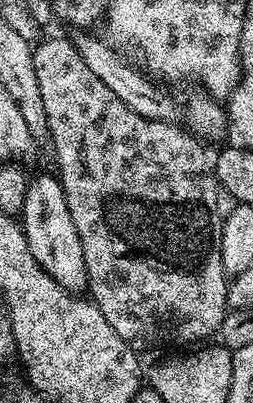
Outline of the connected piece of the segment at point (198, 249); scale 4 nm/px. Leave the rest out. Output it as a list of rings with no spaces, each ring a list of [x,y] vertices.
[[[43,37],[33,47],[32,68],[36,68],[36,81],[40,84],[40,97],[44,100],[44,116],[48,118],[49,145],[54,146],[54,158],[58,161],[56,177],[64,188],[64,196],[68,200],[68,212],[72,212],[72,224],[76,224],[76,236],[80,236],[80,248],[84,248],[84,268],[88,272],[86,284],[89,297],[94,305],[100,308],[104,320],[112,324],[116,336],[120,336],[120,340],[128,343],[135,352],[162,350],[165,346],[190,348],[213,339],[228,312],[226,304],[228,275],[224,268],[224,260],[220,260],[220,236],[224,214],[221,209],[218,211],[220,187],[214,175],[211,151],[206,151],[201,146],[203,143],[189,129],[181,130],[181,125],[148,120],[132,112],[132,108],[128,108],[128,104],[124,104],[124,100],[116,96],[116,92],[111,92],[91,72],[88,64],[84,64],[77,45],[71,39],[69,42],[66,38],[45,38]]]

